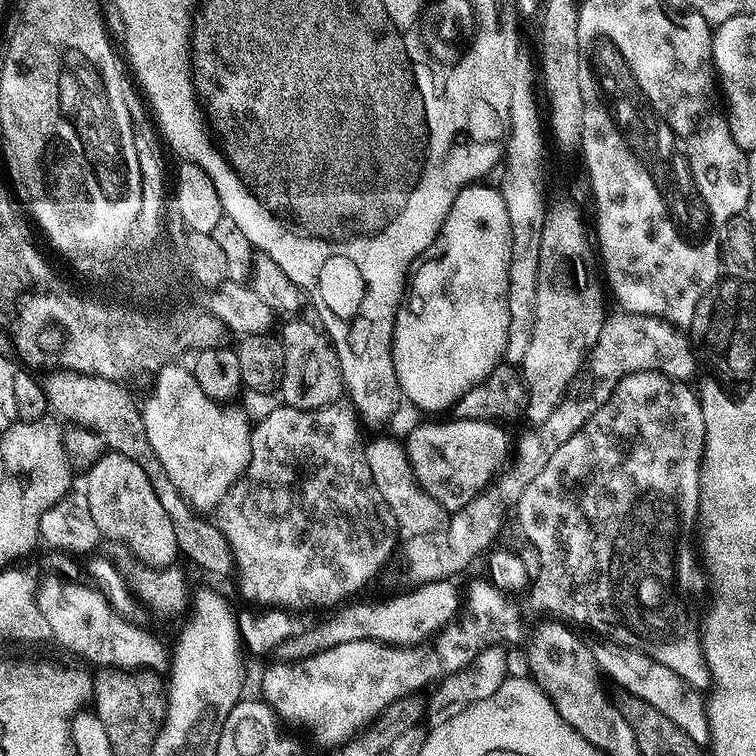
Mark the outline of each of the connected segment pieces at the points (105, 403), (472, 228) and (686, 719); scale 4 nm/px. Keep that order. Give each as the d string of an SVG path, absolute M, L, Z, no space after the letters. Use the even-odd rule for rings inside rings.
M68 372L63 377L65 377L64 383L60 382L47 391L51 411L65 421L68 419L69 423L77 427L93 429L103 438L111 451L134 460L143 468L154 493L170 518L177 548L184 558L186 556L192 563L210 574L216 576L232 574L235 560L228 539L213 521L208 522L200 517L203 515L193 509L174 486L161 458L156 455L146 435L143 413L137 404L135 406L132 402L124 390L126 388L119 383L88 374L77 375Z
M484 182L470 184L458 194L458 198L454 198L454 206L440 235L410 273L406 295L396 315L392 335L394 374L398 374L403 399L424 412L451 409L460 401L462 394L481 384L495 368L501 367L504 360L510 326L510 214L506 214L506 202L500 191L486 185Z
M612 644L595 645L593 652L595 662L603 675L608 675L628 693L633 699L642 700L664 714L668 720L677 726L693 741L701 746L707 745L711 739L707 705L697 689L689 688L683 680L678 678L669 667L655 663L649 656L630 655L623 647Z

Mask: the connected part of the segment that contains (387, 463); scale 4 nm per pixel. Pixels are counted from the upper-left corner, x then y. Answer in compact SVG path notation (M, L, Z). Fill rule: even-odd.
M376 436L363 445L364 461L370 466L370 474L374 478L374 486L378 486L378 494L382 494L386 506L390 506L390 514L394 514L397 533L401 537L411 538L418 534L434 534L441 531L446 524L446 510L418 482L418 478L410 464L407 447L388 436Z

